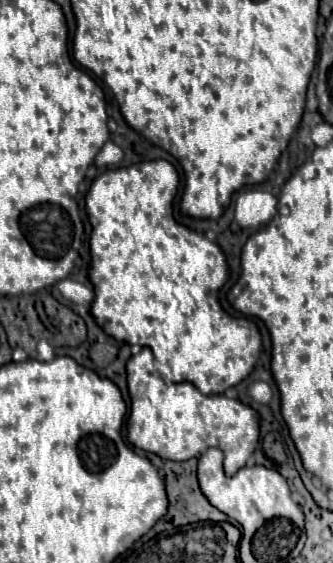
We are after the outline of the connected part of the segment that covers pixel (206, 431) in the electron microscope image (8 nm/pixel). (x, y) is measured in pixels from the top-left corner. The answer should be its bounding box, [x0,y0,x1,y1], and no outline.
[127,347,259,477]

